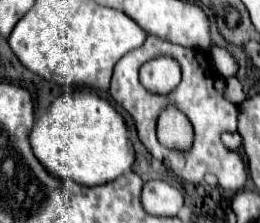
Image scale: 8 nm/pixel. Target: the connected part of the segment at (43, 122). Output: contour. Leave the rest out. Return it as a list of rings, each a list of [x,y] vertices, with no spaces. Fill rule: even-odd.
[[[83,89],[63,92],[47,112],[35,120],[29,144],[35,158],[51,176],[73,180],[81,186],[111,182],[131,170],[135,160],[123,116],[107,100]]]

